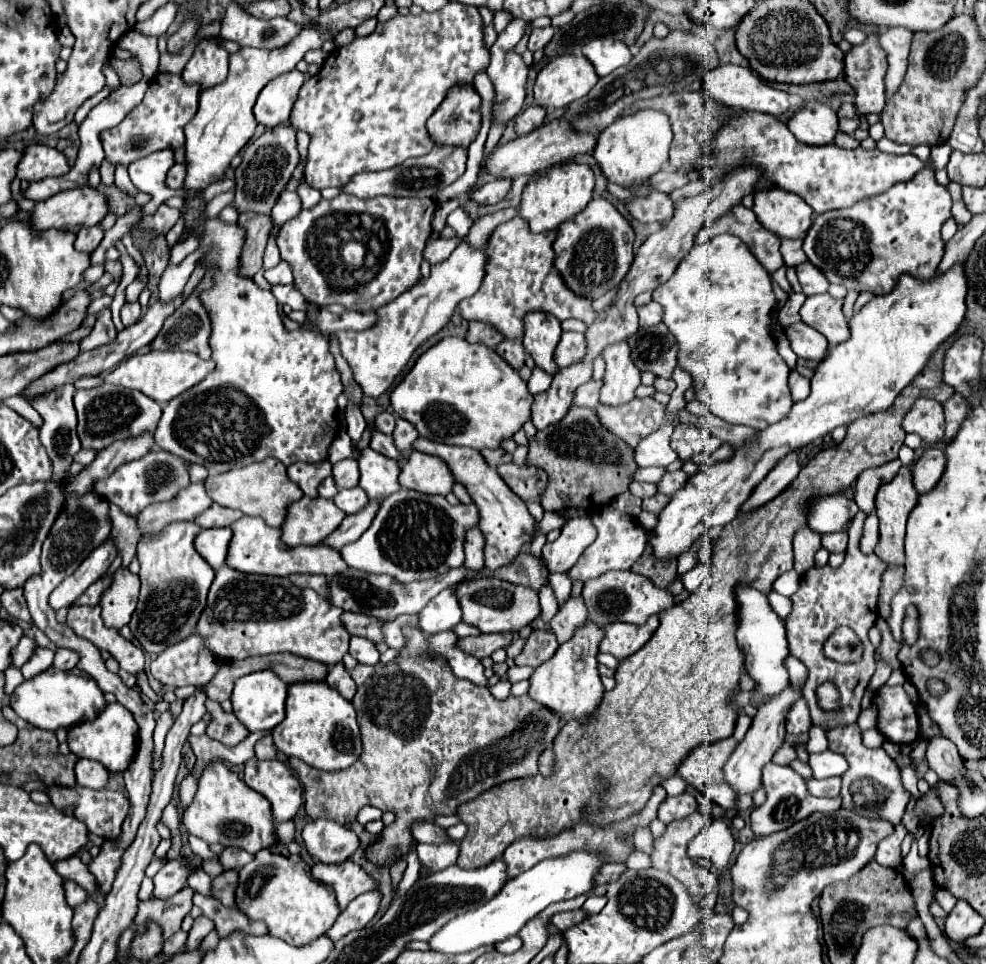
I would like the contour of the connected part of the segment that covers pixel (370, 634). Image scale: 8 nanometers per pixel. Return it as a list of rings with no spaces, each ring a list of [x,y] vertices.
[[[352,612],[342,613],[342,625],[350,635],[360,635],[370,639],[372,643],[384,643],[382,639],[382,623],[384,619],[374,619],[372,615],[354,615]]]

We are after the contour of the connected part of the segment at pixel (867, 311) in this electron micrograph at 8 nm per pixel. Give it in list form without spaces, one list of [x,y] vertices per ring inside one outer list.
[[[956,263],[948,273],[940,277],[932,277],[928,281],[918,281],[910,275],[902,275],[900,281],[894,285],[894,289],[886,295],[874,297],[868,301],[850,321],[850,339],[842,341],[834,349],[830,349],[828,357],[818,363],[814,377],[812,377],[812,391],[810,395],[792,405],[792,411],[786,419],[770,425],[766,431],[760,431],[754,441],[748,441],[744,449],[736,451],[730,461],[722,461],[716,465],[710,465],[708,473],[698,471],[692,475],[684,487],[680,487],[672,497],[670,503],[658,513],[658,523],[650,531],[650,547],[654,551],[654,557],[660,561],[676,559],[678,555],[686,553],[702,535],[706,535],[714,527],[728,525],[738,513],[742,503],[752,495],[754,487],[766,477],[766,473],[794,449],[802,449],[808,443],[812,443],[818,437],[828,435],[832,429],[840,425],[848,425],[864,415],[878,413],[888,409],[898,393],[910,385],[910,381],[922,371],[926,361],[932,357],[932,353],[938,349],[940,343],[944,343],[952,333],[956,333],[958,325],[964,321],[966,315],[966,277],[964,277],[964,263]]]

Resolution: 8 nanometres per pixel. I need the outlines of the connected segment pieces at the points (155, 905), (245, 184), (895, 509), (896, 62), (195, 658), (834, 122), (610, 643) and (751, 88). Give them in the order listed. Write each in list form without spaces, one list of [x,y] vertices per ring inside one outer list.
[[[186,887],[170,899],[140,901],[140,915],[136,913],[136,917],[132,921],[132,929],[142,931],[142,927],[146,927],[146,923],[152,921],[152,923],[158,923],[158,927],[162,929],[164,941],[170,939],[176,931],[180,931],[182,919],[192,909],[192,893],[194,891]]]
[[[288,121],[284,125],[278,125],[274,129],[264,131],[262,137],[252,141],[244,149],[244,157],[240,167],[236,169],[236,199],[232,205],[244,211],[256,211],[256,213],[270,213],[272,207],[278,201],[280,191],[286,187],[286,183],[292,177],[292,171],[296,169],[300,155],[296,147],[296,127],[292,127]]]
[[[900,467],[898,475],[890,481],[890,483],[884,483],[876,495],[876,515],[880,519],[880,541],[876,545],[876,553],[880,559],[884,559],[888,565],[896,563],[896,565],[902,565],[904,563],[904,533],[906,533],[906,519],[910,515],[910,511],[914,509],[914,505],[918,503],[918,491],[912,483],[912,471],[910,467]]]
[[[888,27],[880,35],[880,45],[888,53],[888,73],[886,73],[886,93],[894,93],[906,73],[908,53],[912,43],[912,31],[906,27]]]
[[[190,635],[182,643],[168,647],[150,663],[150,673],[164,685],[206,687],[214,673],[220,669],[220,661],[212,655],[200,635]]]
[[[810,101],[788,119],[788,129],[800,143],[828,145],[838,133],[838,117],[828,103]]]
[[[658,615],[650,617],[644,625],[610,623],[606,625],[606,637],[600,643],[600,651],[610,653],[618,659],[626,659],[646,645],[646,641],[654,635],[658,625]]]
[[[720,65],[704,75],[702,89],[722,105],[734,107],[734,109],[746,109],[746,111],[766,111],[772,115],[782,115],[788,111],[788,93],[770,87],[764,79],[760,79],[758,73],[754,73],[748,67],[742,65]]]

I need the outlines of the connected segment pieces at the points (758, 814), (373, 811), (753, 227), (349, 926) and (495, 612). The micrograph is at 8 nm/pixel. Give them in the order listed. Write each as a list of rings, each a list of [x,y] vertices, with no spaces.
[[[768,763],[764,767],[764,789],[766,789],[766,803],[758,809],[752,811],[750,815],[750,825],[754,835],[770,835],[776,831],[782,831],[786,827],[792,827],[796,821],[802,821],[806,817],[810,817],[812,813],[820,811],[820,813],[830,813],[830,811],[838,811],[840,809],[840,797],[836,799],[818,799],[814,795],[810,795],[806,781],[790,767],[782,767],[776,763]]]
[[[364,807],[364,809],[358,813],[358,817],[356,817],[356,821],[358,821],[360,825],[366,825],[366,823],[372,821],[372,819],[382,819],[382,811],[376,809],[376,807]]]
[[[736,205],[730,213],[712,219],[710,225],[698,231],[696,243],[706,243],[710,237],[720,233],[730,233],[740,237],[768,273],[774,273],[784,265],[780,255],[780,239],[758,223],[752,209],[746,209],[744,205]]]
[[[368,891],[362,893],[360,897],[356,897],[338,917],[338,921],[334,923],[334,927],[328,931],[328,937],[332,941],[342,939],[344,935],[348,935],[350,931],[358,931],[362,927],[368,925],[368,921],[374,919],[374,915],[380,909],[380,901],[382,901],[382,893],[376,891]]]
[[[482,577],[476,581],[462,583],[458,587],[458,599],[464,613],[462,619],[470,625],[476,625],[482,633],[502,633],[502,631],[516,633],[522,627],[530,625],[542,613],[538,593],[534,589],[514,585],[496,577]]]

